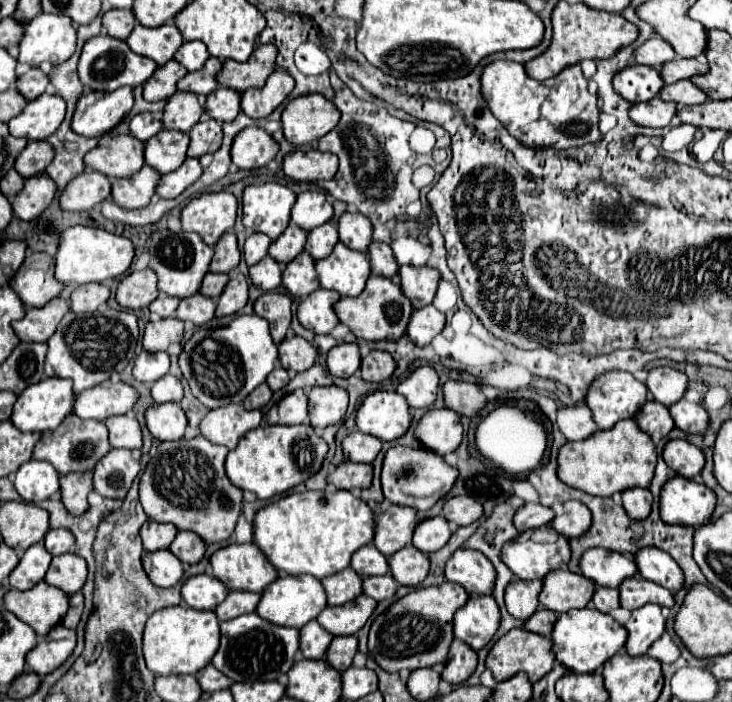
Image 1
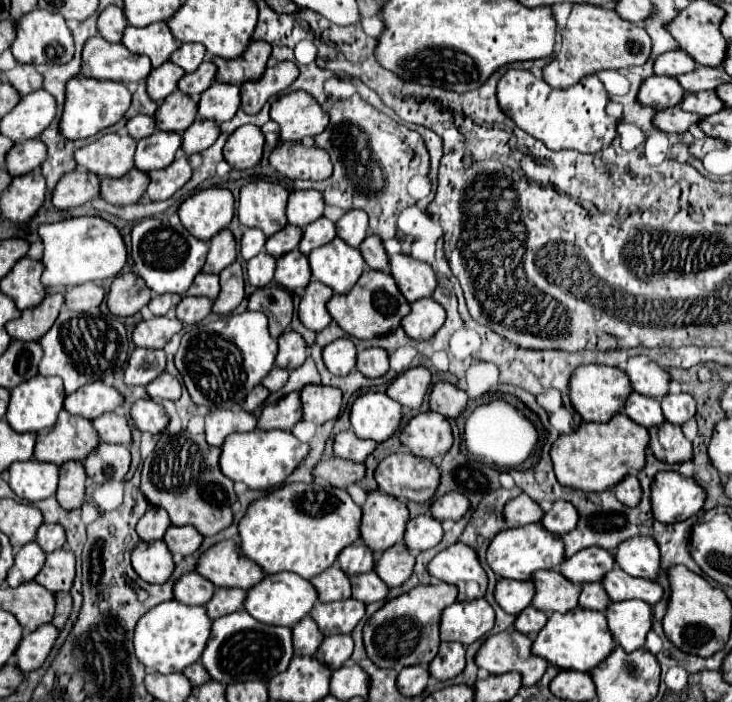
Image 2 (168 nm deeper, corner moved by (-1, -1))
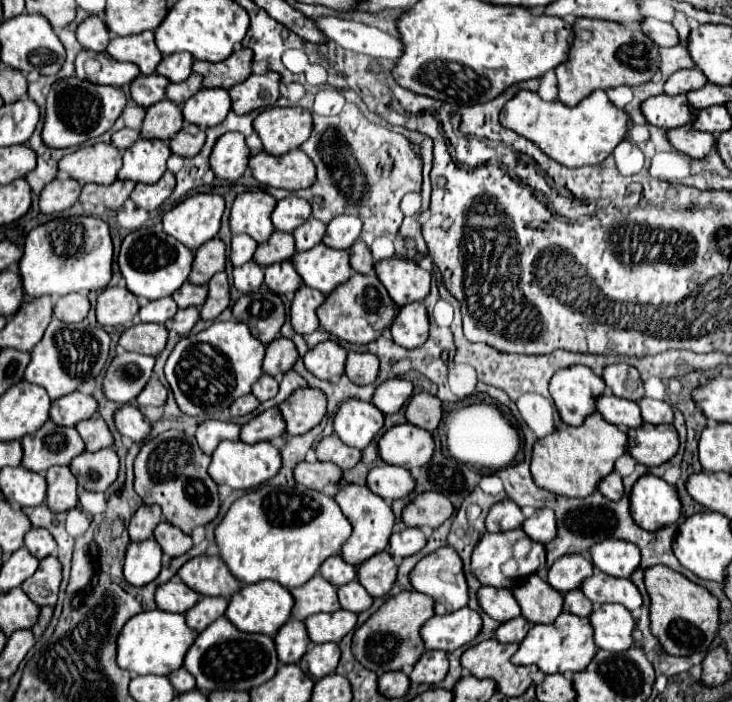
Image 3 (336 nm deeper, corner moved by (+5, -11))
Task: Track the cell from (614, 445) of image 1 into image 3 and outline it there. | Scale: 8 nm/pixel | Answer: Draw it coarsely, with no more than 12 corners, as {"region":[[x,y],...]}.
{"region":[[593,413],[533,447],[539,487],[591,495],[625,455],[625,429]]}

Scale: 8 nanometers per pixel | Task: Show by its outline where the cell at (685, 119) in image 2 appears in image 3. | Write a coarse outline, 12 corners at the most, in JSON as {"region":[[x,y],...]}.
{"region":[[691,125],[669,129],[669,143],[693,159],[715,147],[711,133]]}

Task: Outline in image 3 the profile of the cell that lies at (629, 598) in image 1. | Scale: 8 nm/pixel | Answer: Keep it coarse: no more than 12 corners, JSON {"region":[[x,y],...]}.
{"region":[[601,571],[581,591],[599,605],[619,603],[629,611],[643,605],[631,579]]}

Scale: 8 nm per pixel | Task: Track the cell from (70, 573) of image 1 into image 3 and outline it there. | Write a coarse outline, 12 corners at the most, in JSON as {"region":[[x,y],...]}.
{"region":[[57,557],[41,559],[23,591],[39,607],[55,607],[61,585]]}

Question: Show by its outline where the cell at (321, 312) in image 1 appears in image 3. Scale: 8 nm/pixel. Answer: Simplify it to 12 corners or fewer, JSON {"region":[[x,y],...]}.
{"region":[[307,285],[299,287],[289,319],[295,333],[319,329],[315,311],[325,297]]}

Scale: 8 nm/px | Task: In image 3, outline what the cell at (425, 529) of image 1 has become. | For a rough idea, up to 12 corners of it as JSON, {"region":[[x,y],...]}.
{"region":[[405,527],[391,535],[395,561],[419,553],[427,545],[421,529]]}

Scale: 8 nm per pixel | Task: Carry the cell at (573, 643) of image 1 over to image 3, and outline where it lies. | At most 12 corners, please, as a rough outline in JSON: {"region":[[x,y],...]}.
{"region":[[561,613],[533,625],[511,657],[543,673],[583,671],[597,645],[589,621]]}

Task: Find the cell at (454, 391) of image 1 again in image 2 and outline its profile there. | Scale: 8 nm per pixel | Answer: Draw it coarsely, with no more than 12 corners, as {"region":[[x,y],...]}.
{"region":[[439,381],[429,393],[431,411],[455,419],[467,393]]}

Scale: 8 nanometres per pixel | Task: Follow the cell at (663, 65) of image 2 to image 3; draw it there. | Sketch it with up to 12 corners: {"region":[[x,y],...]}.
{"region":[[679,69],[663,85],[667,95],[681,95],[707,83],[701,71]]}

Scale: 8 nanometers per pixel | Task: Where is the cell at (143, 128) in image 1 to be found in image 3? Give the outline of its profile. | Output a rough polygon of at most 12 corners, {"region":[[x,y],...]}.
{"region":[[125,127],[113,133],[113,145],[119,149],[131,147],[139,131]]}

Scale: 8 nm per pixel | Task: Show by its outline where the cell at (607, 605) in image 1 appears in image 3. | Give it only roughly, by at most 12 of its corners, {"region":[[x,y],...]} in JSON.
{"region":[[581,589],[565,593],[563,609],[589,617],[593,603]]}

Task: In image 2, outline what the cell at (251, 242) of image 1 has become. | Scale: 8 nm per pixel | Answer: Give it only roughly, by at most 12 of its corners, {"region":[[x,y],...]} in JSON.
{"region":[[255,227],[245,229],[241,257],[245,261],[263,251],[265,233]]}

